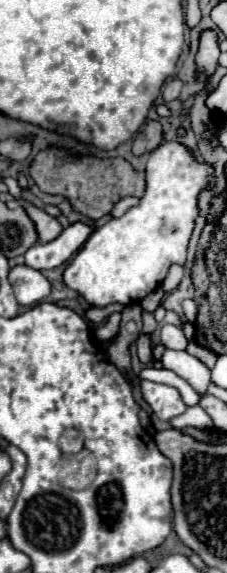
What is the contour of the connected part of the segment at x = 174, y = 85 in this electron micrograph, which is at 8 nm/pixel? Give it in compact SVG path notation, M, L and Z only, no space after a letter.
M171 78L171 80L165 84L165 88L163 88L163 100L165 100L165 102L171 102L171 100L179 98L181 86L183 86L183 82L181 82L179 78Z

